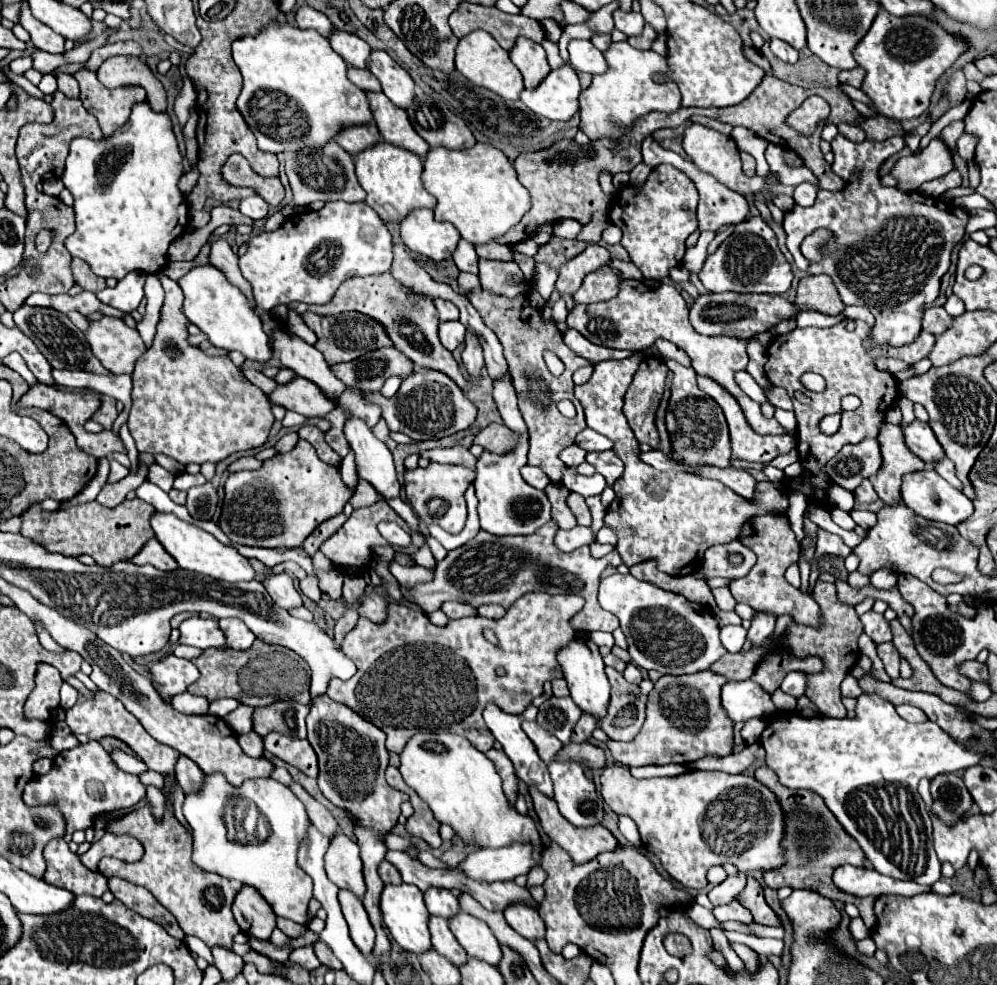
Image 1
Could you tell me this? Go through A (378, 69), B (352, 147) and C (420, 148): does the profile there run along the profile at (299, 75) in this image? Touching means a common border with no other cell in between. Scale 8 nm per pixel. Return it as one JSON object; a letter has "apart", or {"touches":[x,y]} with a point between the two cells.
{"A":"apart","B":{"touches":[352,126]},"C":{"touches":[369,106]}}

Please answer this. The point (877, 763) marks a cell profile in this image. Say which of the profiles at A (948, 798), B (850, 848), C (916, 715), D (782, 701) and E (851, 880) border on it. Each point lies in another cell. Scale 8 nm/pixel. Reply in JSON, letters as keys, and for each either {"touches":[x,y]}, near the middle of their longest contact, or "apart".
{"A":{"touches":[941,773]},"B":{"touches":[824,802]},"C":{"touches":[907,720]},"D":{"touches":[786,711]},"E":{"touches":[899,878]}}

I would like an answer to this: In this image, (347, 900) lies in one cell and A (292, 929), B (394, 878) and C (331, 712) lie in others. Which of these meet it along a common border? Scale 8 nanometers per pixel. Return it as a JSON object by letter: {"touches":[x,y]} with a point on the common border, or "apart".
{"A":"apart","B":"apart","C":{"touches":[371,925]}}

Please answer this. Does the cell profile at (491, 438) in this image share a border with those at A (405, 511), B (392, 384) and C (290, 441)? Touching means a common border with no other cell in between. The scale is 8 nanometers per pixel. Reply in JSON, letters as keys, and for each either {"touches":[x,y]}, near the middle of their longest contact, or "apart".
{"A":"apart","B":"apart","C":"apart"}

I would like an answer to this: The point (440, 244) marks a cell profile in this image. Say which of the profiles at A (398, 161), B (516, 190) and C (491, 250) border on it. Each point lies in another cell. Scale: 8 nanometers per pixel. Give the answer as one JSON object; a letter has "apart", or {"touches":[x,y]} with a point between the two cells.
{"A":{"touches":[415,210]},"B":{"touches":[448,222]},"C":"apart"}

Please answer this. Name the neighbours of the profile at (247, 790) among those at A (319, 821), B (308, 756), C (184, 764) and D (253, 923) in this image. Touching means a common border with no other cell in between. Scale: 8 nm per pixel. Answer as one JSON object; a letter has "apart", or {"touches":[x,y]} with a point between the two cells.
{"A":{"touches":[302,803]},"B":"apart","C":{"touches":[199,788]},"D":{"touches":[263,898]}}

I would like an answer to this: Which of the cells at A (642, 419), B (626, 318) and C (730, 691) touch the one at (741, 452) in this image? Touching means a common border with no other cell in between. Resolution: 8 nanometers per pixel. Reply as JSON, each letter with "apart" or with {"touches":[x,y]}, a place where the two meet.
{"A":"apart","B":{"touches":[740,408]},"C":"apart"}

